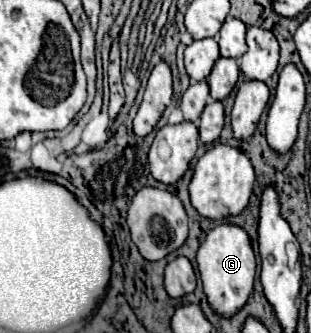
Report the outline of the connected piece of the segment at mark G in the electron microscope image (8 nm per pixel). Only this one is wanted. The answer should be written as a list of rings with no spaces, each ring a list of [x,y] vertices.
[[[234,223],[216,225],[214,229],[208,231],[206,239],[200,243],[196,261],[210,307],[224,317],[232,317],[236,311],[240,311],[246,305],[248,295],[252,293],[256,273],[256,257],[248,233]]]

